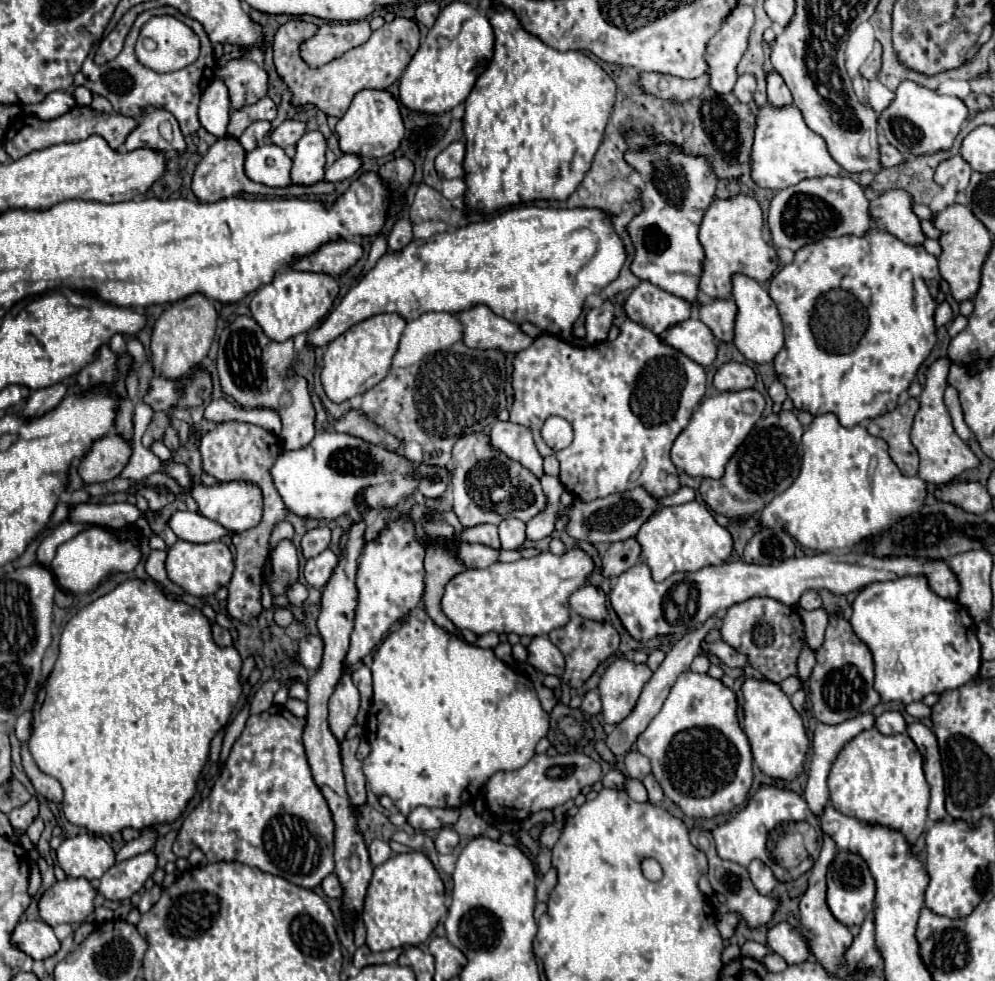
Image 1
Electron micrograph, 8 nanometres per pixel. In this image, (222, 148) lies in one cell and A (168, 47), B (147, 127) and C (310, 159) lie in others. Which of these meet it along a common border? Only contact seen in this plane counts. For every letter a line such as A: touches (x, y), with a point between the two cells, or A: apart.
A: apart
B: apart
C: touches (307, 184)

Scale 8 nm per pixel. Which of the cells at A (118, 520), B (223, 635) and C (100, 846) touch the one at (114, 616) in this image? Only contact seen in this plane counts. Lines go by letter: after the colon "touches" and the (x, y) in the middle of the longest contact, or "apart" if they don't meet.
A: apart
B: touches (214, 640)
C: touches (93, 833)

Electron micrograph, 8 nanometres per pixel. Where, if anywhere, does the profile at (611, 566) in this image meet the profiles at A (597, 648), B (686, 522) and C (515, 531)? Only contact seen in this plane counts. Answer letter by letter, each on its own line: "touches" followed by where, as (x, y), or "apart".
A: apart
B: touches (639, 548)
C: apart

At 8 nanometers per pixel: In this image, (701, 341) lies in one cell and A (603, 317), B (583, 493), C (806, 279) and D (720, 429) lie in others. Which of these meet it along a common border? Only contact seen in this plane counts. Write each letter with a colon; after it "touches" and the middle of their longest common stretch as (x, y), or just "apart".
A: apart
B: touches (682, 352)
C: apart
D: apart

